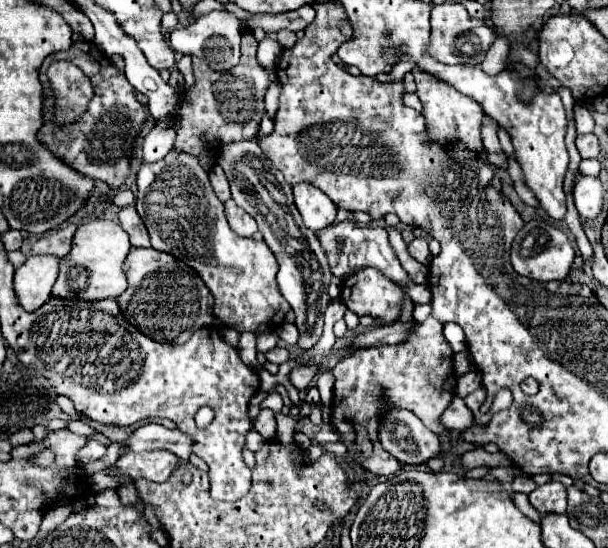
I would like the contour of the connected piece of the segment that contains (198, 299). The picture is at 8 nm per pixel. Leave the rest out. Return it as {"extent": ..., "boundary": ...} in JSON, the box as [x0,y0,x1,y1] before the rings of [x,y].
{"extent":[117,248,213,344],"boundary":[[[131,248],[123,270],[129,278],[129,288],[117,298],[121,314],[145,336],[167,342],[183,344],[199,328],[211,326],[213,316],[213,296],[201,276],[167,252],[155,248]]]}

